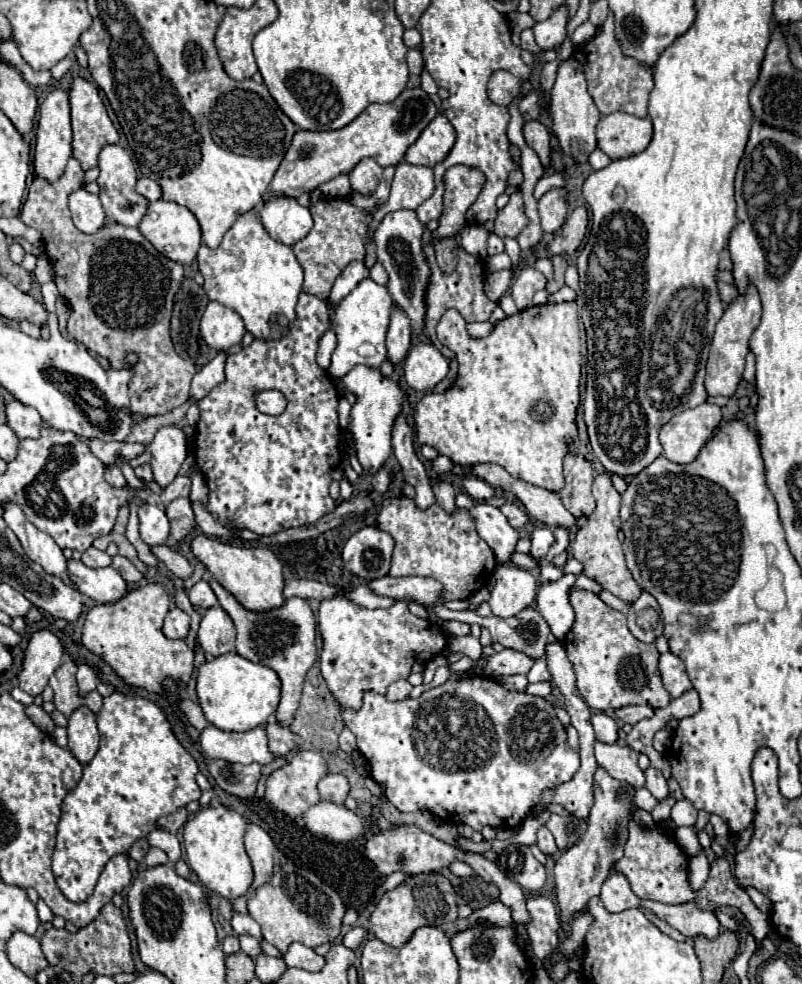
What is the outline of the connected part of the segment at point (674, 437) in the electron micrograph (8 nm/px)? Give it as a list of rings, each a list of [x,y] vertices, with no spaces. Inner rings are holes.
[[[702,403],[694,409],[686,409],[682,413],[676,413],[660,431],[660,443],[664,447],[664,457],[674,461],[674,463],[692,463],[698,455],[698,451],[704,447],[704,443],[714,435],[716,427],[722,421],[722,409],[718,405],[710,405],[710,403]]]

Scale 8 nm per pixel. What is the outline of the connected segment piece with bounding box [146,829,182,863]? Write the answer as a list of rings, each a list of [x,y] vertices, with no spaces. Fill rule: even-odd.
[[[154,829],[148,833],[146,841],[152,845],[152,847],[160,847],[170,861],[178,861],[182,857],[182,849],[180,849],[180,843],[176,839],[176,835],[168,833],[168,831],[162,831],[162,829]]]

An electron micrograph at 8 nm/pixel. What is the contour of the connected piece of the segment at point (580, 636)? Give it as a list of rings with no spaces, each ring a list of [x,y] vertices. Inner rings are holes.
[[[572,591],[570,605],[576,613],[576,621],[564,639],[564,647],[574,663],[578,693],[588,707],[594,711],[612,711],[626,705],[648,705],[652,709],[666,707],[666,703],[670,703],[670,693],[660,679],[660,653],[656,645],[638,641],[626,625],[626,615],[608,607],[596,593]]]

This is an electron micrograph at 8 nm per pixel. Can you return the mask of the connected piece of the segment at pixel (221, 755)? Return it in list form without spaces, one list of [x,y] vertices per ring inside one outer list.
[[[208,725],[200,733],[196,745],[206,755],[206,759],[224,759],[228,763],[266,765],[274,759],[274,755],[270,755],[270,749],[268,749],[264,727],[254,727],[244,733],[228,733],[228,731],[216,729],[214,725]]]

